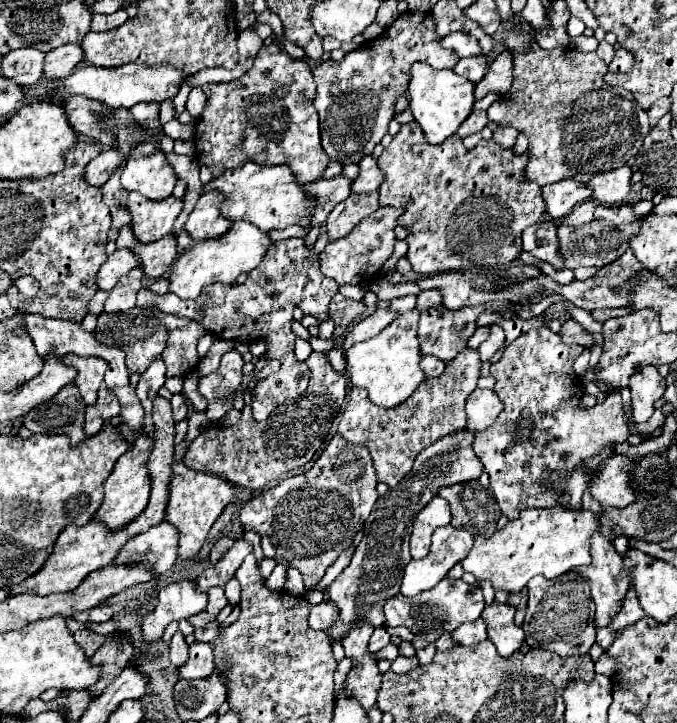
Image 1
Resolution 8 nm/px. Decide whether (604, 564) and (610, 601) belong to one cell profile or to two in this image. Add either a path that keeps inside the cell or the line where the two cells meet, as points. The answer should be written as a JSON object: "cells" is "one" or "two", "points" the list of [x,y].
{"cells":"one","points":[[606,583]]}

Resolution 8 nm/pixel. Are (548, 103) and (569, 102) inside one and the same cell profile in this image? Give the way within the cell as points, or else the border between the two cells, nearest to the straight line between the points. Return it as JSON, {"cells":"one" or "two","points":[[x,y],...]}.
{"cells":"one","points":[[559,99]]}

